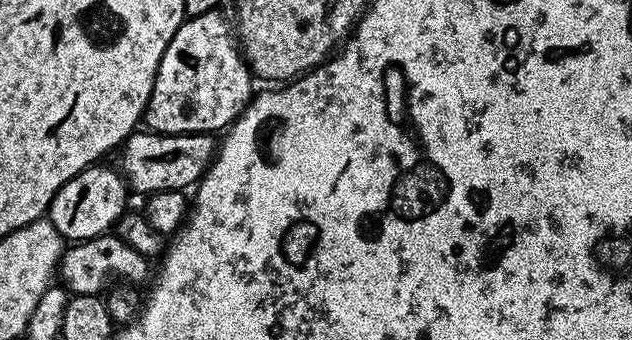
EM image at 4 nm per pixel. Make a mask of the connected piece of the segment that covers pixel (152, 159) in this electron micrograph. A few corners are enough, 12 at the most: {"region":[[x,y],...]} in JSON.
{"region":[[137,129],[122,174],[144,197],[199,183],[217,140]]}

